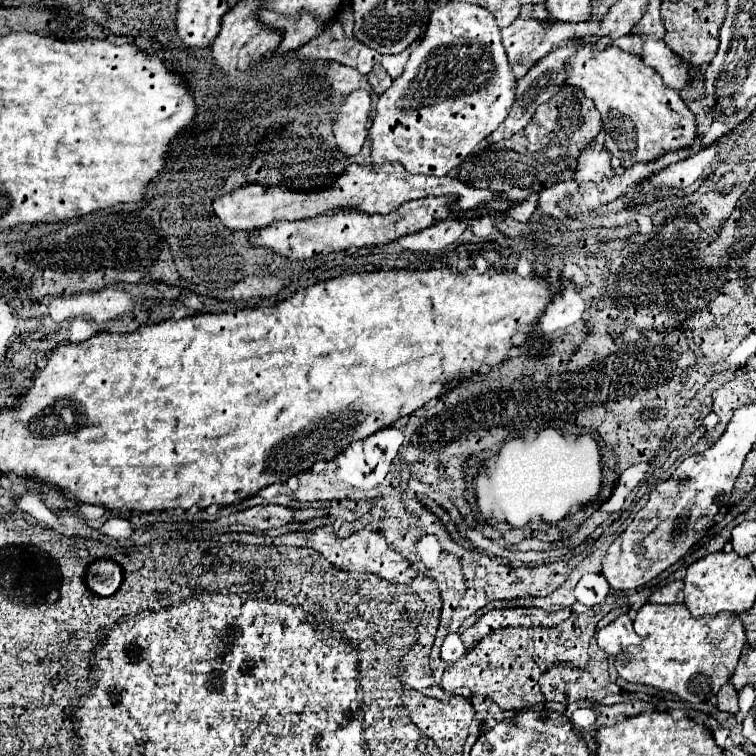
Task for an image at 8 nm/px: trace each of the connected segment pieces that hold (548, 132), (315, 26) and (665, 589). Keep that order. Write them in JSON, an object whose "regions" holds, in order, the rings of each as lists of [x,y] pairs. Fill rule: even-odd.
{"regions":[[[[566,84],[536,110],[532,120],[520,132],[508,140],[500,140],[498,144],[484,148],[468,164],[464,164],[458,172],[458,178],[474,188],[504,192],[508,200],[524,200],[544,188],[570,180],[576,168],[578,150],[588,140],[596,138],[600,126],[602,118],[592,100],[586,98],[578,88]]],[[[266,8],[259,10],[258,18],[263,24],[270,25],[271,28],[282,34],[282,42],[276,48],[278,54],[284,54],[288,50],[294,50],[294,48],[306,44],[308,40],[318,36],[326,26],[326,24],[320,24],[318,20],[312,20],[312,16],[304,16],[300,20],[288,20]]],[[[680,580],[670,582],[670,584],[662,586],[662,588],[658,588],[656,592],[652,592],[650,602],[652,604],[682,604],[684,602],[682,590],[684,590],[684,584]]]]}

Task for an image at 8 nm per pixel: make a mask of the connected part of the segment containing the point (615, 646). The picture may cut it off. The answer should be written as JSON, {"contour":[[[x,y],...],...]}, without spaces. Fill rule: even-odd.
{"contour":[[[622,614],[608,626],[600,628],[596,634],[596,640],[598,640],[598,646],[608,654],[618,654],[628,646],[640,644],[640,636],[634,632],[632,618],[628,614]]]}

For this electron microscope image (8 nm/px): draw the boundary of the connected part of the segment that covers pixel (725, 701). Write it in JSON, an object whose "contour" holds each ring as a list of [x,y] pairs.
{"contour":[[[730,682],[724,684],[720,688],[720,692],[716,694],[716,706],[722,712],[730,712],[730,714],[738,712],[738,692],[736,692],[736,688]]]}

